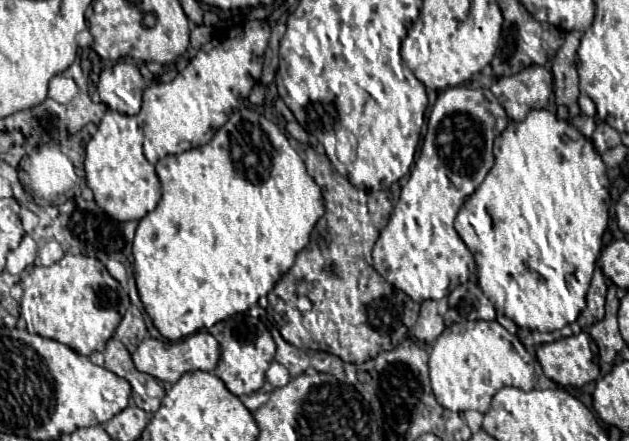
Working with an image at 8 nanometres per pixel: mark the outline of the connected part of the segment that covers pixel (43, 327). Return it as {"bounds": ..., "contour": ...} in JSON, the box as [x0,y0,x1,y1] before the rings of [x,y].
{"bounds":[21,253,129,355],"contour":[[[67,253],[61,261],[53,263],[51,267],[27,267],[21,273],[21,287],[25,291],[21,299],[21,313],[29,329],[41,337],[55,339],[63,345],[69,345],[79,355],[91,355],[95,351],[103,351],[115,327],[119,325],[119,319],[127,311],[125,305],[129,305],[129,297],[123,295],[121,285],[107,273],[105,267],[101,271],[101,263],[89,259],[87,255]]]}

